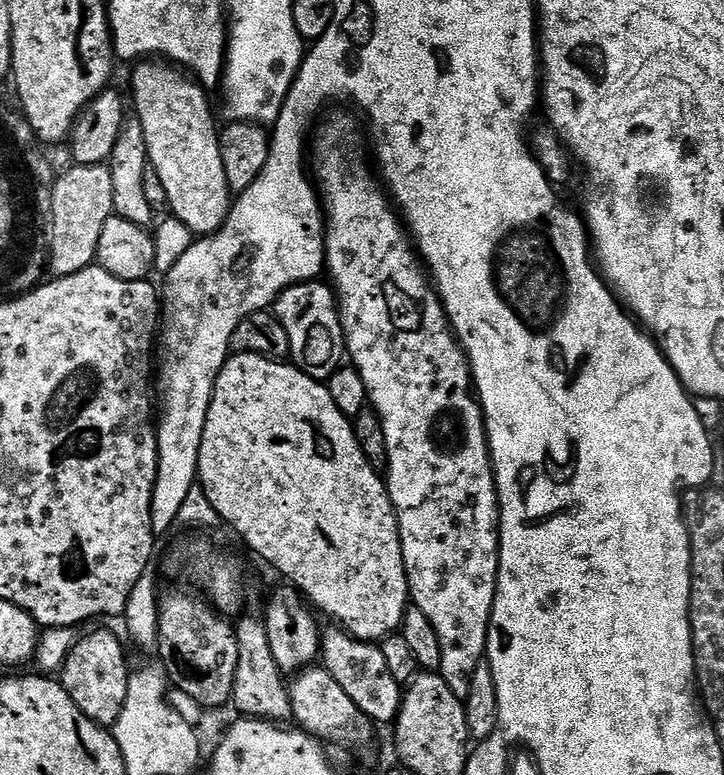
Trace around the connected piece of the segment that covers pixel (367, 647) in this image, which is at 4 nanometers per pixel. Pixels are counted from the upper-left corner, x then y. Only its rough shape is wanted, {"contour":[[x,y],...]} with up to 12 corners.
{"contour":[[322,632],[322,664],[377,725],[400,712],[402,685],[375,643]]}

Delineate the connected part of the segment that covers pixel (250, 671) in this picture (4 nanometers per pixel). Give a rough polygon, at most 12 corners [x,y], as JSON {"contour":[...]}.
{"contour":[[259,615],[234,624],[231,703],[244,718],[291,721],[285,673]]}

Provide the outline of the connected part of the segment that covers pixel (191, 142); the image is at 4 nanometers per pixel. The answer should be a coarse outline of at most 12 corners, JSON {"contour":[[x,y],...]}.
{"contour":[[132,72],[134,116],[171,215],[218,231],[230,191],[218,127],[191,75]]}

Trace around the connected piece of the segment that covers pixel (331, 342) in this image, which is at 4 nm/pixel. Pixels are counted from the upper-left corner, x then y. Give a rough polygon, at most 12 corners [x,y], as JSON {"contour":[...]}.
{"contour":[[327,283],[275,297],[290,360],[327,382],[346,356],[338,297]]}

